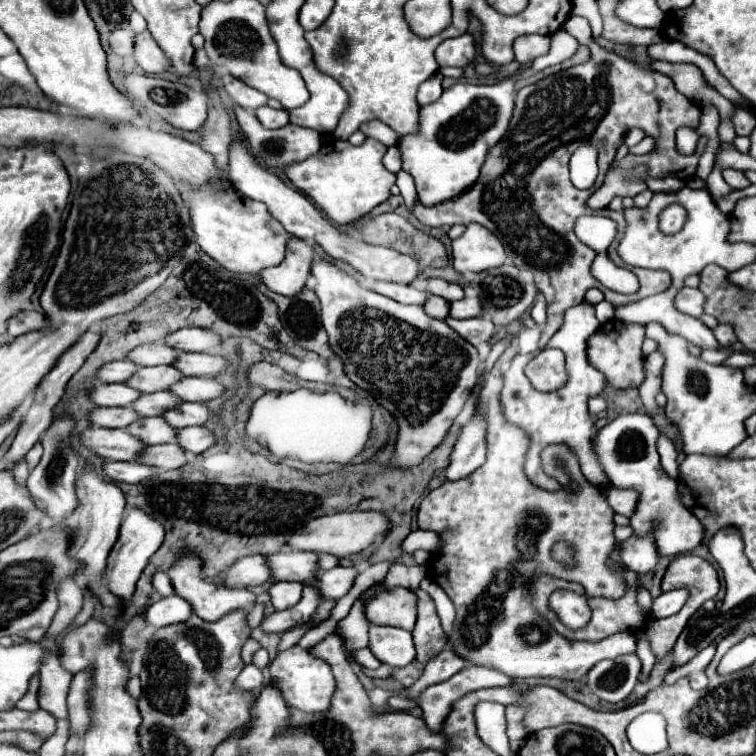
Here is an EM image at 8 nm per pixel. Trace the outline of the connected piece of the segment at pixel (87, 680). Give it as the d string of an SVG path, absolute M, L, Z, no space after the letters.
M79 672L73 676L69 694L67 694L67 706L69 706L69 722L71 722L71 732L83 734L89 724L87 716L87 688L91 686L91 674L89 672Z

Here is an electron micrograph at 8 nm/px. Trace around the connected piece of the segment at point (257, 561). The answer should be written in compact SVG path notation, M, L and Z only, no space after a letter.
M255 554L255 556L247 556L247 558L241 558L237 564L233 564L221 584L223 586L261 586L265 582L271 580L271 572L267 568L267 558L263 554Z

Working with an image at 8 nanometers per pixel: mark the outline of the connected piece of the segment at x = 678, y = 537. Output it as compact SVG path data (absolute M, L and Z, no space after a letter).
M645 412L621 414L621 418L617 416L605 428L601 428L597 436L601 438L601 464L609 476L609 482L617 488L639 488L639 508L635 510L635 516L631 516L635 536L645 538L653 530L659 556L679 556L699 546L703 526L699 520L695 520L695 516L691 516L691 512L687 512L687 508L683 508L683 504L679 504L679 496L675 496L677 480L673 480L659 464L659 428L655 426L653 418Z

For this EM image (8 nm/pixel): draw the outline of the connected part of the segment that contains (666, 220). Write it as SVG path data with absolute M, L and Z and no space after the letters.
M671 204L661 212L659 228L663 234L675 234L683 228L683 224L685 224L685 210L679 204Z

